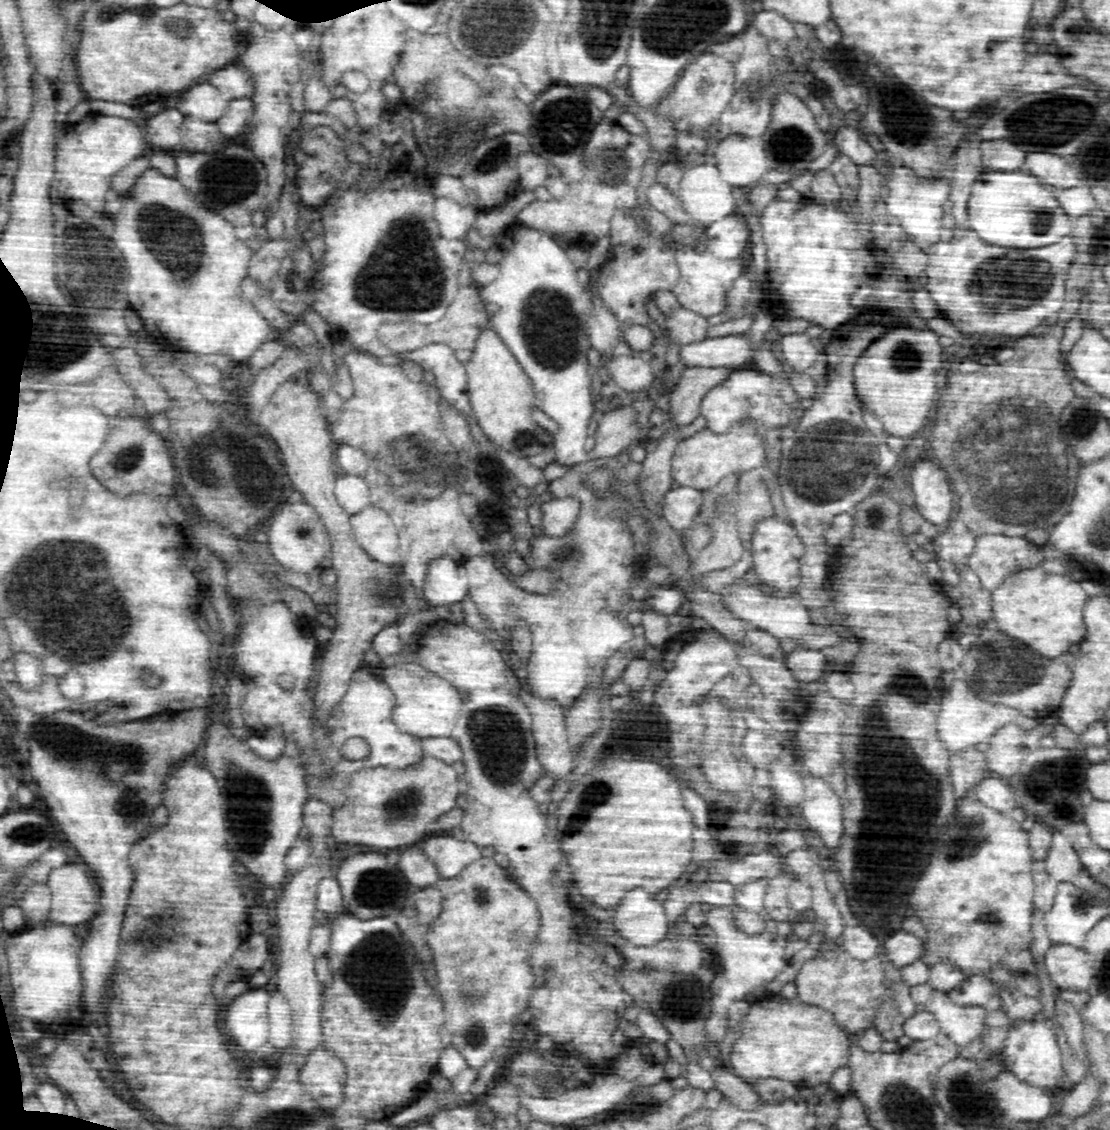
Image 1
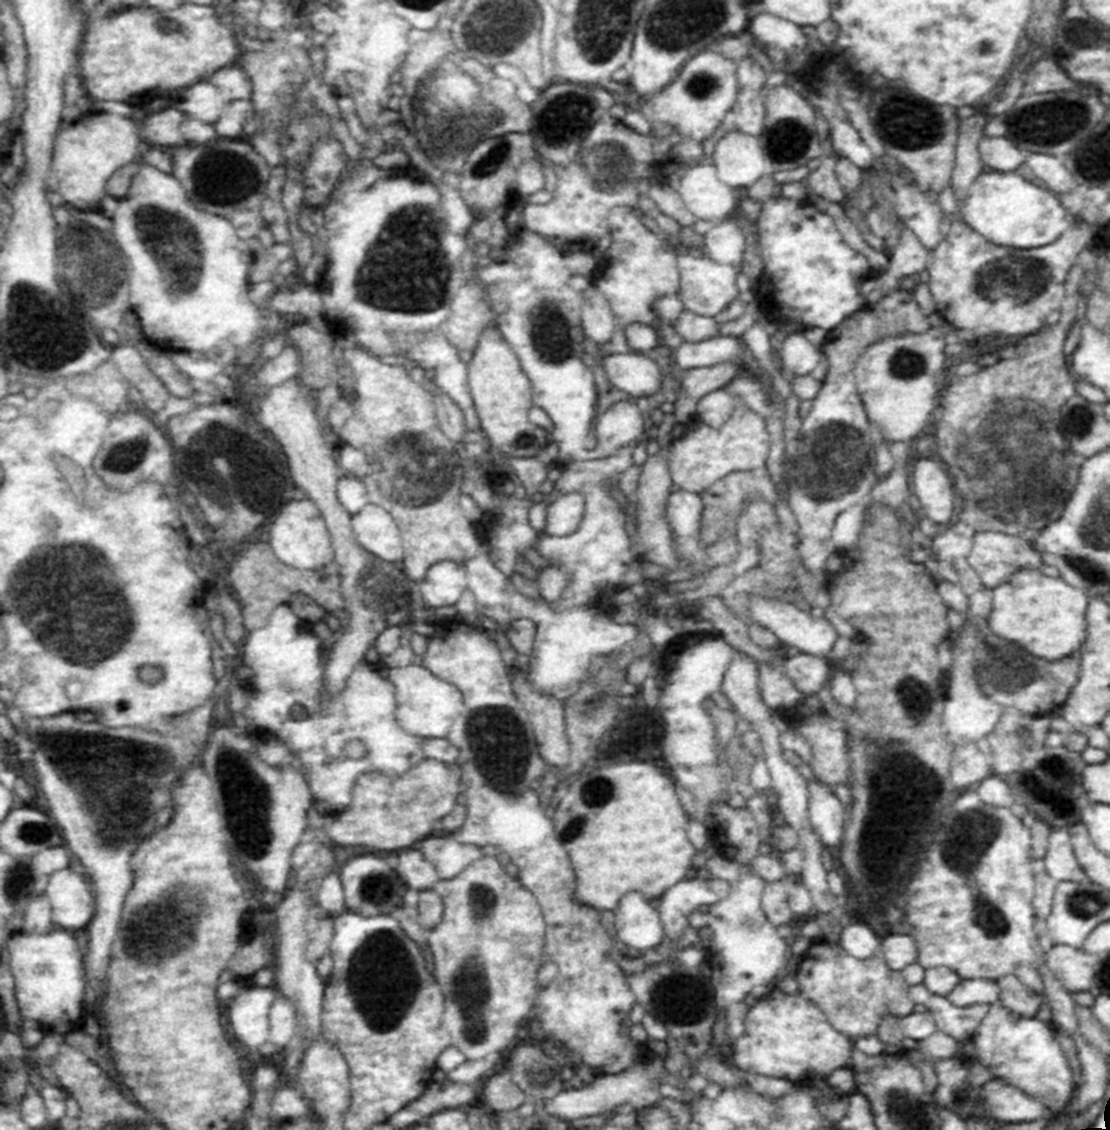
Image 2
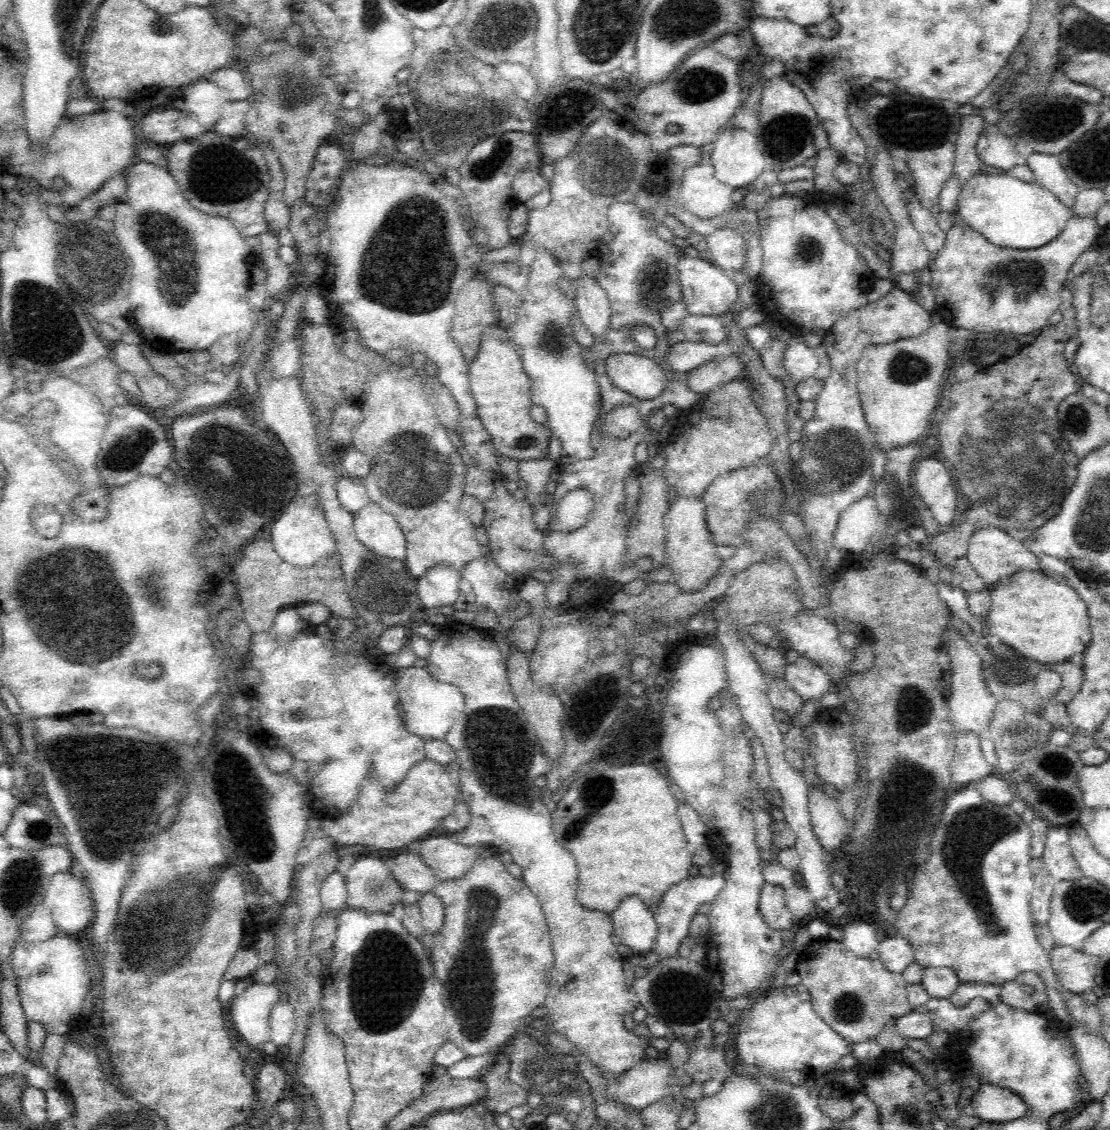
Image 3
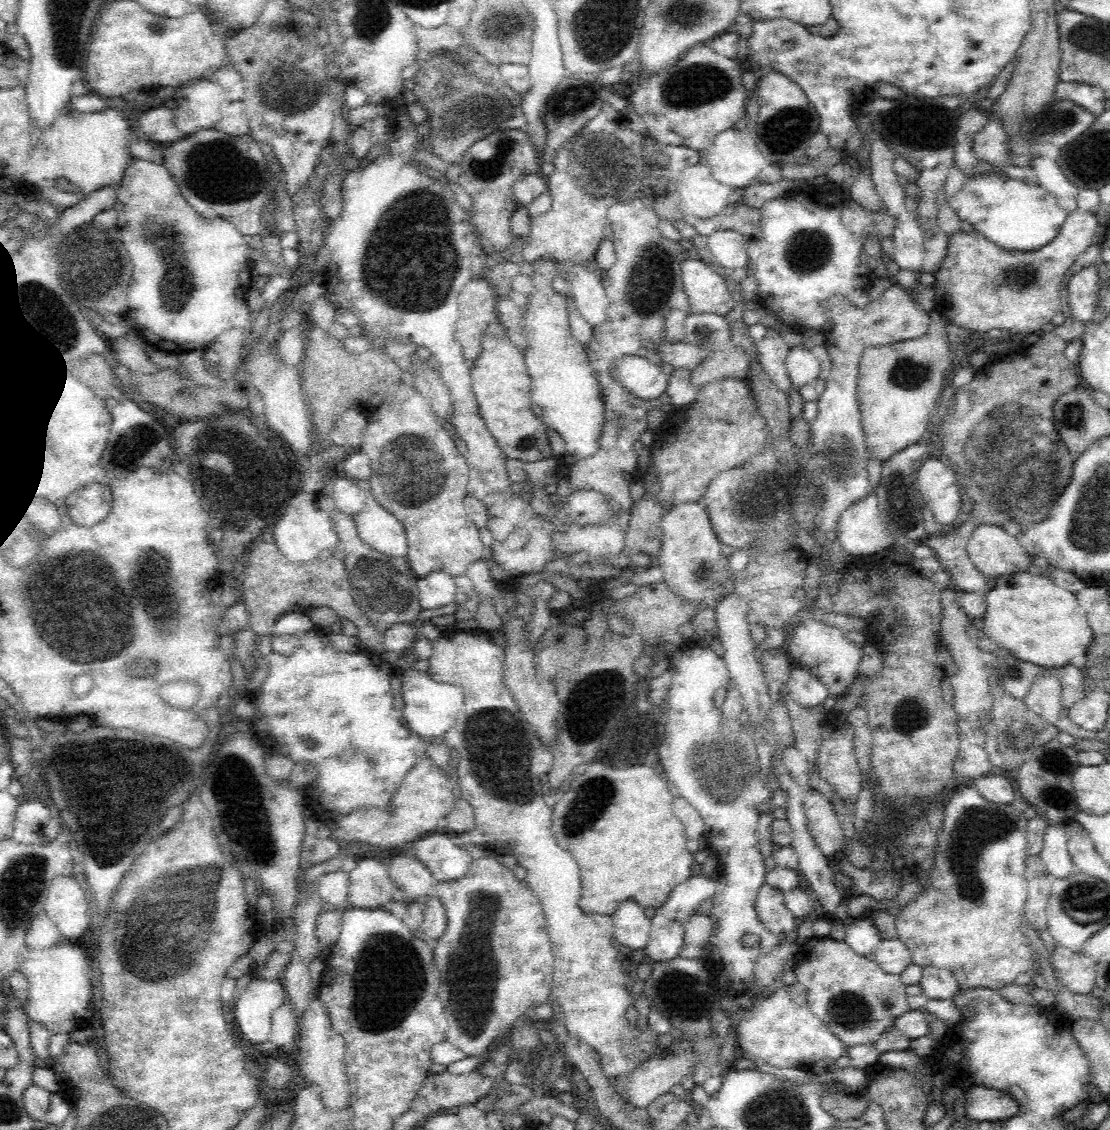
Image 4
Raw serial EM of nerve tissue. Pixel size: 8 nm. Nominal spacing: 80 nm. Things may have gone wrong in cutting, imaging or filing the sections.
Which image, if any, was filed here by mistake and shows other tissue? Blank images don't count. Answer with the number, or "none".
none

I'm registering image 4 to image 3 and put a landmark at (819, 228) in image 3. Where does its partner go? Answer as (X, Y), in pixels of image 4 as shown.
(819, 228)

